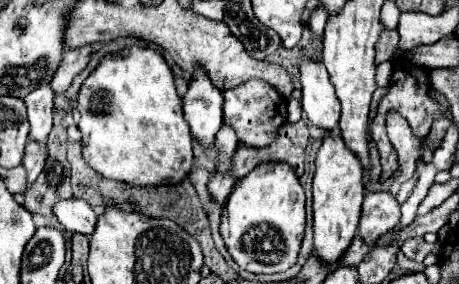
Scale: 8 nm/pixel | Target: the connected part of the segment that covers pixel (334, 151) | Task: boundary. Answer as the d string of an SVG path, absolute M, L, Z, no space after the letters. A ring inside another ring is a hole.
M326 132L316 156L316 174L312 182L314 192L314 250L324 262L336 262L350 246L358 232L360 206L364 200L364 166L360 158L344 144L340 134Z

